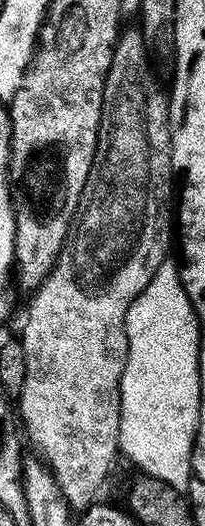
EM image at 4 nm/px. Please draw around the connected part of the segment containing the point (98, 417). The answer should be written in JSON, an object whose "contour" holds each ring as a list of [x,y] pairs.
{"contour":[[[124,29],[124,30],[121,30],[121,32],[120,32],[120,34],[119,34],[119,36],[118,36],[118,38],[117,38],[117,41],[116,41],[116,48],[115,48],[115,49],[114,49],[114,53],[113,53],[113,54],[112,54],[112,60],[111,60],[111,61],[110,61],[110,69],[109,69],[109,70],[108,70],[108,72],[107,72],[107,73],[106,73],[106,85],[105,85],[105,86],[104,86],[104,104],[103,104],[103,105],[102,105],[102,117],[101,117],[101,118],[100,118],[100,136],[99,136],[99,137],[98,137],[98,141],[97,141],[97,142],[96,142],[96,156],[95,156],[95,157],[94,157],[94,161],[93,161],[93,162],[92,162],[92,168],[91,168],[91,169],[90,169],[90,173],[89,173],[89,174],[88,174],[88,176],[87,176],[87,177],[86,177],[86,185],[85,185],[85,186],[84,186],[84,188],[83,188],[83,189],[82,189],[82,197],[81,197],[81,198],[80,198],[80,200],[79,200],[79,201],[78,201],[78,209],[77,209],[77,210],[76,210],[76,216],[74,216],[74,217],[73,217],[73,219],[72,219],[72,227],[71,227],[71,229],[69,229],[69,230],[68,230],[68,236],[67,236],[67,237],[66,237],[66,241],[65,241],[65,242],[64,242],[64,247],[63,247],[63,249],[61,249],[61,251],[60,251],[60,258],[59,258],[59,259],[57,259],[57,261],[56,261],[56,263],[55,263],[55,265],[53,265],[53,267],[52,267],[52,271],[51,271],[51,272],[50,272],[50,274],[48,274],[48,275],[47,275],[47,277],[46,277],[46,278],[45,278],[45,279],[44,279],[44,280],[43,280],[43,281],[42,281],[42,285],[41,285],[41,286],[40,286],[40,287],[37,287],[37,288],[36,288],[36,290],[35,290],[35,291],[33,291],[33,292],[31,292],[31,295],[30,295],[30,298],[29,298],[29,299],[32,299],[32,300],[30,300],[30,301],[29,301],[29,303],[28,303],[28,312],[26,312],[26,313],[25,313],[25,315],[24,315],[24,335],[23,335],[23,334],[22,334],[22,342],[23,342],[23,344],[24,344],[24,352],[25,352],[25,353],[26,353],[26,381],[25,381],[25,382],[24,382],[24,388],[22,388],[22,390],[20,390],[20,394],[19,394],[19,396],[18,396],[18,402],[20,402],[20,415],[19,415],[19,414],[18,414],[18,419],[19,419],[19,422],[20,422],[20,423],[21,423],[21,424],[22,424],[22,427],[23,427],[23,430],[24,430],[24,431],[25,431],[25,432],[26,432],[26,435],[27,435],[27,431],[26,431],[26,430],[28,430],[28,435],[29,435],[29,437],[30,437],[30,438],[32,438],[32,443],[33,443],[33,445],[34,445],[34,446],[36,446],[36,447],[37,447],[37,449],[38,449],[38,450],[40,450],[40,451],[41,451],[41,453],[40,453],[40,452],[39,452],[39,454],[40,454],[40,455],[41,455],[41,456],[42,456],[42,459],[43,459],[43,462],[44,462],[44,463],[45,463],[45,464],[46,464],[46,466],[47,466],[47,468],[48,468],[48,470],[49,470],[49,471],[51,471],[51,472],[52,472],[52,475],[53,475],[53,476],[54,476],[54,478],[56,478],[56,484],[57,484],[57,485],[59,485],[59,486],[60,486],[60,492],[62,492],[62,493],[63,493],[63,494],[64,494],[64,500],[66,500],[66,502],[68,502],[68,505],[69,505],[69,508],[72,508],[72,509],[77,509],[77,508],[76,508],[76,507],[80,507],[80,508],[79,508],[79,509],[84,509],[84,508],[87,508],[87,507],[88,507],[88,506],[89,506],[89,504],[91,504],[91,503],[92,503],[92,502],[93,502],[93,500],[95,500],[95,499],[96,499],[96,498],[97,498],[97,496],[99,496],[99,495],[96,495],[96,494],[98,494],[98,493],[99,493],[99,491],[100,491],[100,486],[102,486],[102,485],[103,485],[103,483],[104,483],[104,478],[106,478],[106,477],[107,477],[107,475],[108,475],[108,470],[110,470],[110,469],[111,469],[111,467],[112,467],[112,458],[114,458],[114,457],[115,457],[115,455],[118,455],[118,448],[119,448],[119,446],[120,446],[120,382],[121,382],[121,381],[122,381],[122,369],[123,369],[123,368],[124,368],[124,366],[125,366],[125,365],[126,365],[126,357],[127,357],[127,356],[128,356],[128,338],[127,338],[127,337],[126,337],[126,329],[125,329],[125,328],[124,328],[124,326],[125,326],[125,325],[126,325],[126,313],[127,313],[127,312],[128,312],[128,310],[129,310],[129,309],[130,309],[130,305],[131,305],[131,304],[132,304],[132,302],[133,302],[133,301],[134,301],[134,300],[135,300],[135,299],[136,299],[136,298],[137,298],[137,297],[138,297],[138,293],[142,293],[142,289],[146,289],[146,285],[150,285],[150,281],[151,281],[151,280],[152,280],[152,278],[153,278],[153,277],[154,277],[154,273],[158,273],[158,265],[162,265],[162,261],[163,261],[163,260],[164,260],[164,259],[167,259],[167,258],[169,258],[169,255],[170,255],[170,251],[168,251],[168,246],[170,246],[170,245],[171,245],[171,243],[172,243],[172,246],[173,246],[173,243],[174,243],[174,172],[173,172],[173,170],[172,170],[172,128],[171,128],[171,127],[169,127],[169,125],[168,125],[168,101],[169,101],[169,96],[168,96],[168,95],[167,95],[167,94],[166,94],[166,91],[165,91],[165,88],[164,88],[164,91],[163,91],[163,89],[162,89],[162,88],[160,88],[160,79],[159,79],[159,77],[158,77],[158,76],[156,76],[156,71],[155,71],[155,69],[156,69],[156,70],[157,70],[157,68],[156,68],[156,67],[155,67],[155,66],[154,66],[154,60],[153,60],[153,58],[152,58],[152,56],[151,56],[151,54],[150,54],[150,52],[149,52],[149,49],[148,49],[148,46],[147,46],[147,45],[146,45],[146,41],[145,41],[145,40],[144,40],[144,38],[143,38],[143,37],[142,37],[142,33],[141,33],[141,32],[140,32],[140,30],[138,30],[138,29],[132,29],[132,31],[128,31],[128,29]]]}

